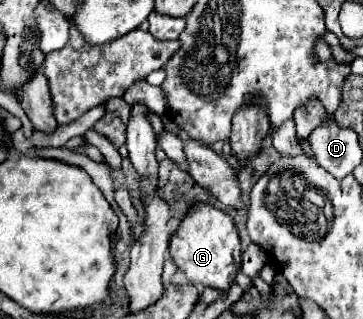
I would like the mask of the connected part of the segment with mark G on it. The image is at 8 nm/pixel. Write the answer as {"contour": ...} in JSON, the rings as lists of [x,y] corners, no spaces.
{"contour":[[[207,204],[193,206],[179,224],[177,232],[171,236],[169,254],[193,286],[209,286],[227,292],[241,268],[241,244],[233,218]]]}

